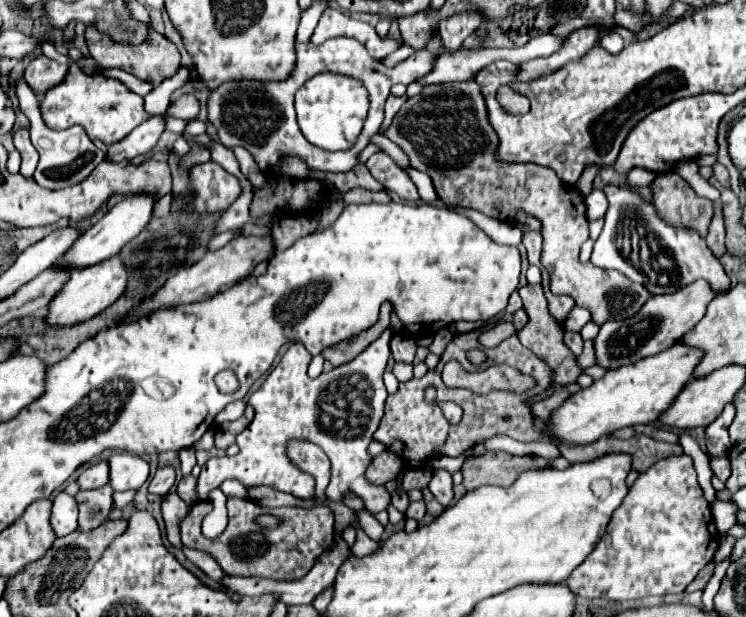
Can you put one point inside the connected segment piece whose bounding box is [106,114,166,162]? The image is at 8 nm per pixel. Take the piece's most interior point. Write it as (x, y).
(143, 139)

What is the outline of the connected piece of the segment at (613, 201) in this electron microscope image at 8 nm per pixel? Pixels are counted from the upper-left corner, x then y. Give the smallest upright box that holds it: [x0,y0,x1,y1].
[592,186,730,294]

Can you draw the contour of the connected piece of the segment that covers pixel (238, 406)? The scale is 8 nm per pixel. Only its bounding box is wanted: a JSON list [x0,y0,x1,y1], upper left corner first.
[215,400,246,424]

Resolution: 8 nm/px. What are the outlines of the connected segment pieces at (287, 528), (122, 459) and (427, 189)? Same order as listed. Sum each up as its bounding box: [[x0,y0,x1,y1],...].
[[178,498,334,580],[108,452,148,490],[402,166,438,202]]

